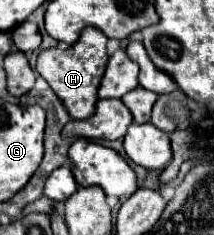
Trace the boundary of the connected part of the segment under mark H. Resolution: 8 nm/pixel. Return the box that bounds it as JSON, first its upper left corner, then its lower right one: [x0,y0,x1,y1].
[36,26,108,118]

